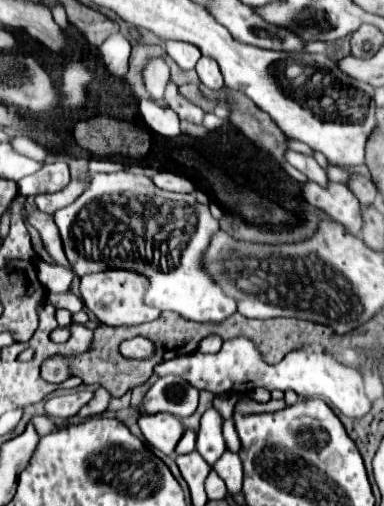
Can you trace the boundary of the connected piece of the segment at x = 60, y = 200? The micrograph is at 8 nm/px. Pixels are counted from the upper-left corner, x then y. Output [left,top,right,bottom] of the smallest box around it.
[34,179,84,215]

